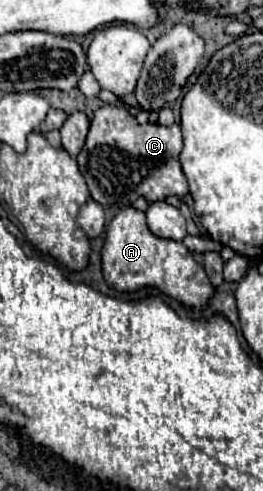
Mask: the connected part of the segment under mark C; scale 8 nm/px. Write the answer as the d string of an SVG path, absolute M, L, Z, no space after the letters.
M104 104L90 116L90 130L82 152L78 154L80 172L88 184L92 200L102 206L130 206L138 198L148 202L168 196L188 194L188 182L182 174L178 154L182 150L180 124L138 124L124 108Z

